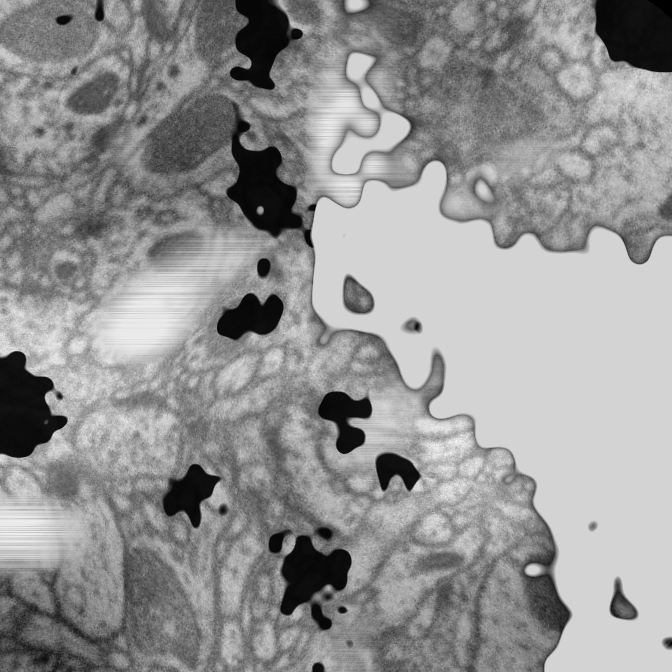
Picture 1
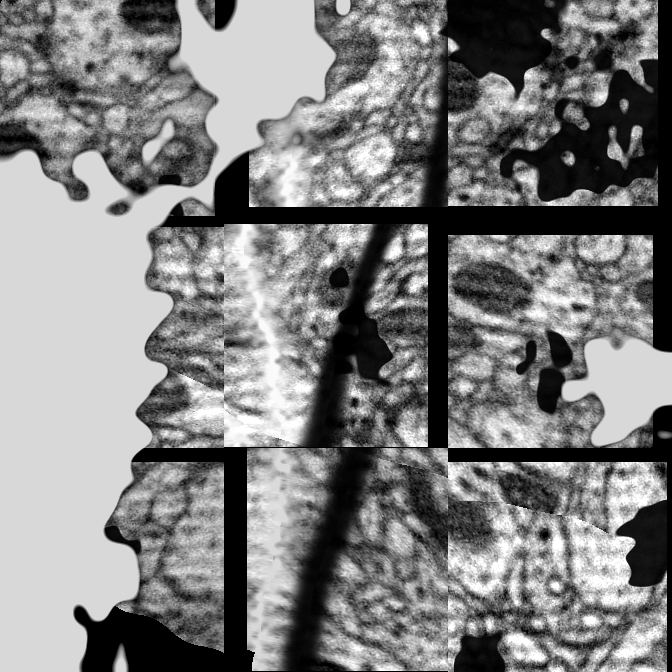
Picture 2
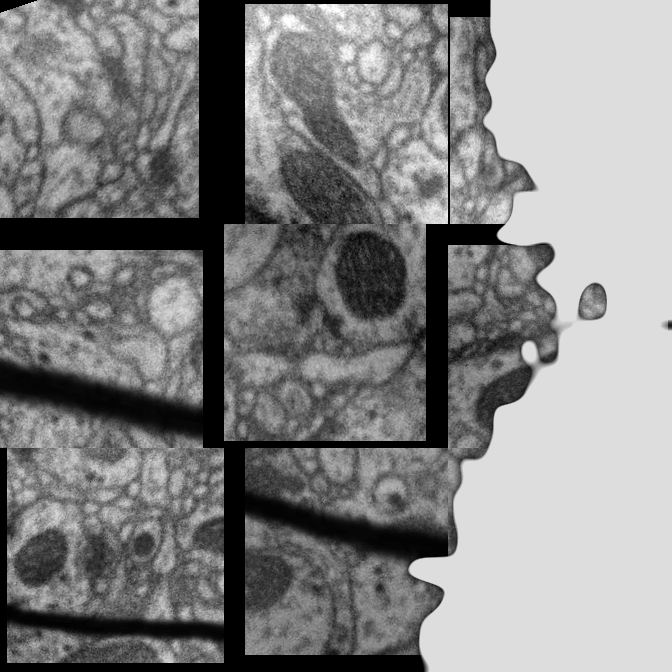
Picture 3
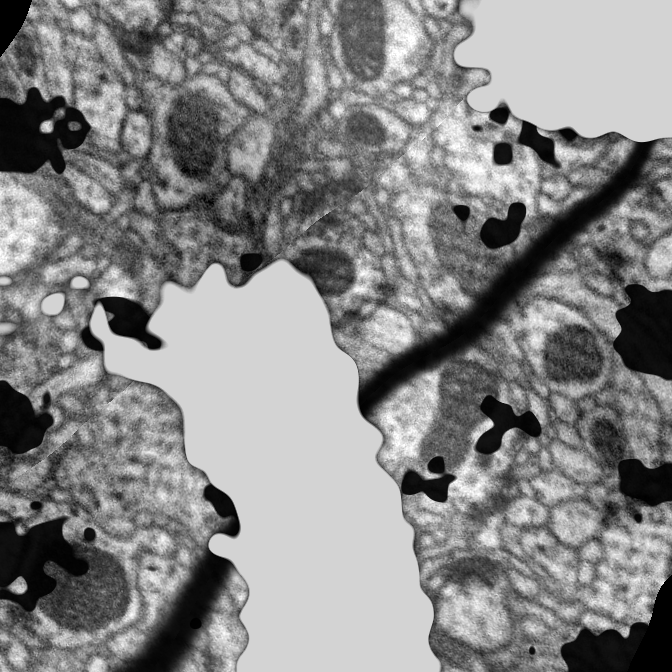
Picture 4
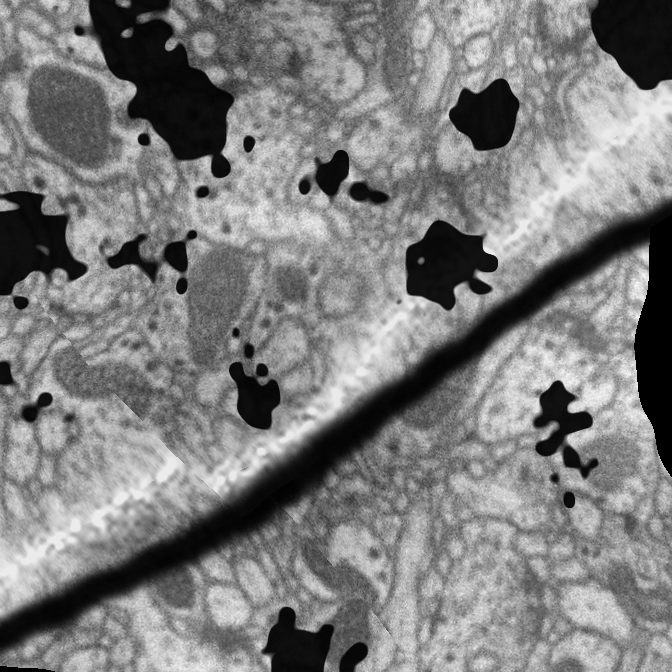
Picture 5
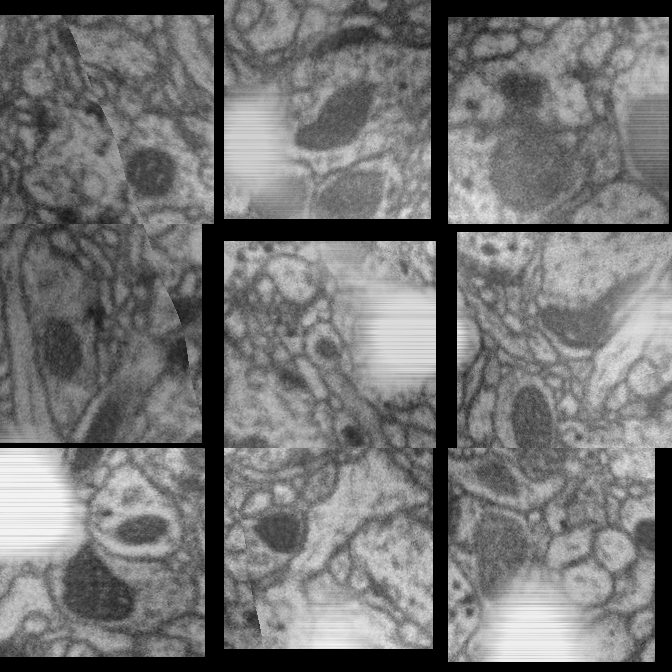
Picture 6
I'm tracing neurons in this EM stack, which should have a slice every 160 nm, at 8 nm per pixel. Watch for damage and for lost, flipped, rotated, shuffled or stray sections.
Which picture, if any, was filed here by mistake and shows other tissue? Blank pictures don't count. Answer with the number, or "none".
none

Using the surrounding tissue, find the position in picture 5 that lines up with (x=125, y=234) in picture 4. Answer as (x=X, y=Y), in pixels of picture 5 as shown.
(x=404, y=63)

